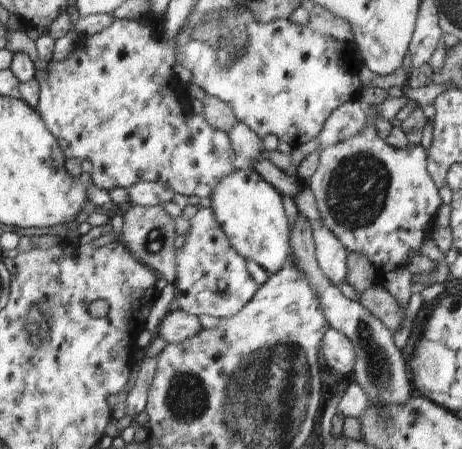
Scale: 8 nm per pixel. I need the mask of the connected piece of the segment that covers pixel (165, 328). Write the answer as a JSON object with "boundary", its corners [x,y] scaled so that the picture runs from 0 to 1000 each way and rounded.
{"boundary":[[[374,686],[361,697],[342,724],[344,748],[361,764],[392,764],[420,748],[433,733],[442,733],[424,702],[407,699]]]}

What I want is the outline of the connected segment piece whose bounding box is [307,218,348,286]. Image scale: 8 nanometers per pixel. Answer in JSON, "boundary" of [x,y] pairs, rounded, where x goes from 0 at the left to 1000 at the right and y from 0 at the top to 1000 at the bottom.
{"boundary":[[[667,486],[665,497],[673,508],[688,592],[706,619],[721,635],[732,637],[747,626],[751,612],[753,561],[727,523],[690,490]]]}

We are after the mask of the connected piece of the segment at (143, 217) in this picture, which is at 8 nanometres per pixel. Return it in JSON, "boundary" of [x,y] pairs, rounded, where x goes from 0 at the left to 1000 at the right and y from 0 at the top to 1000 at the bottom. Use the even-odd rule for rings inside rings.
{"boundary":[[[284,454],[266,477],[266,514],[260,535],[294,579],[333,599],[344,619],[355,619],[364,633],[377,633],[381,624],[379,561],[383,555],[377,550],[377,530],[383,526],[377,486],[346,454],[318,461]]]}

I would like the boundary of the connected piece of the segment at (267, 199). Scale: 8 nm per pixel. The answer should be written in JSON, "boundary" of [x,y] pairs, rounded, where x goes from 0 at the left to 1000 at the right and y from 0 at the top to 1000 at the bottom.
{"boundary":[[[511,372],[511,381],[494,385],[468,408],[452,441],[468,494],[519,570],[550,579],[589,612],[608,601],[619,577],[630,577],[623,566],[628,508],[608,432],[550,376]]]}

